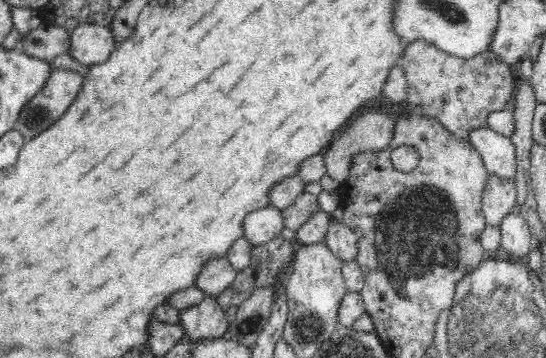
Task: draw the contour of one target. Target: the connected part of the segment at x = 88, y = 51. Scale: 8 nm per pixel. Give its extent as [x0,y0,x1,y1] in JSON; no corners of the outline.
[70,24,118,65]

